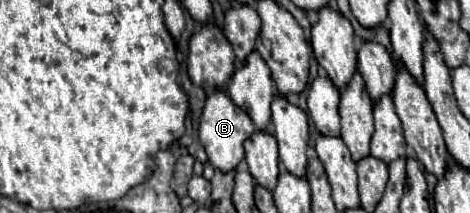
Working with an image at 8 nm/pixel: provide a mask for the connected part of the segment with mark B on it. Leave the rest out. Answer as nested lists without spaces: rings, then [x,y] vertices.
[[[211,89],[207,99],[205,99],[205,107],[201,113],[201,123],[199,123],[199,141],[207,151],[209,163],[221,171],[231,171],[239,165],[239,161],[245,157],[243,151],[243,141],[247,137],[251,137],[251,133],[255,131],[253,121],[249,119],[249,115],[237,107],[229,95],[221,89]]]

